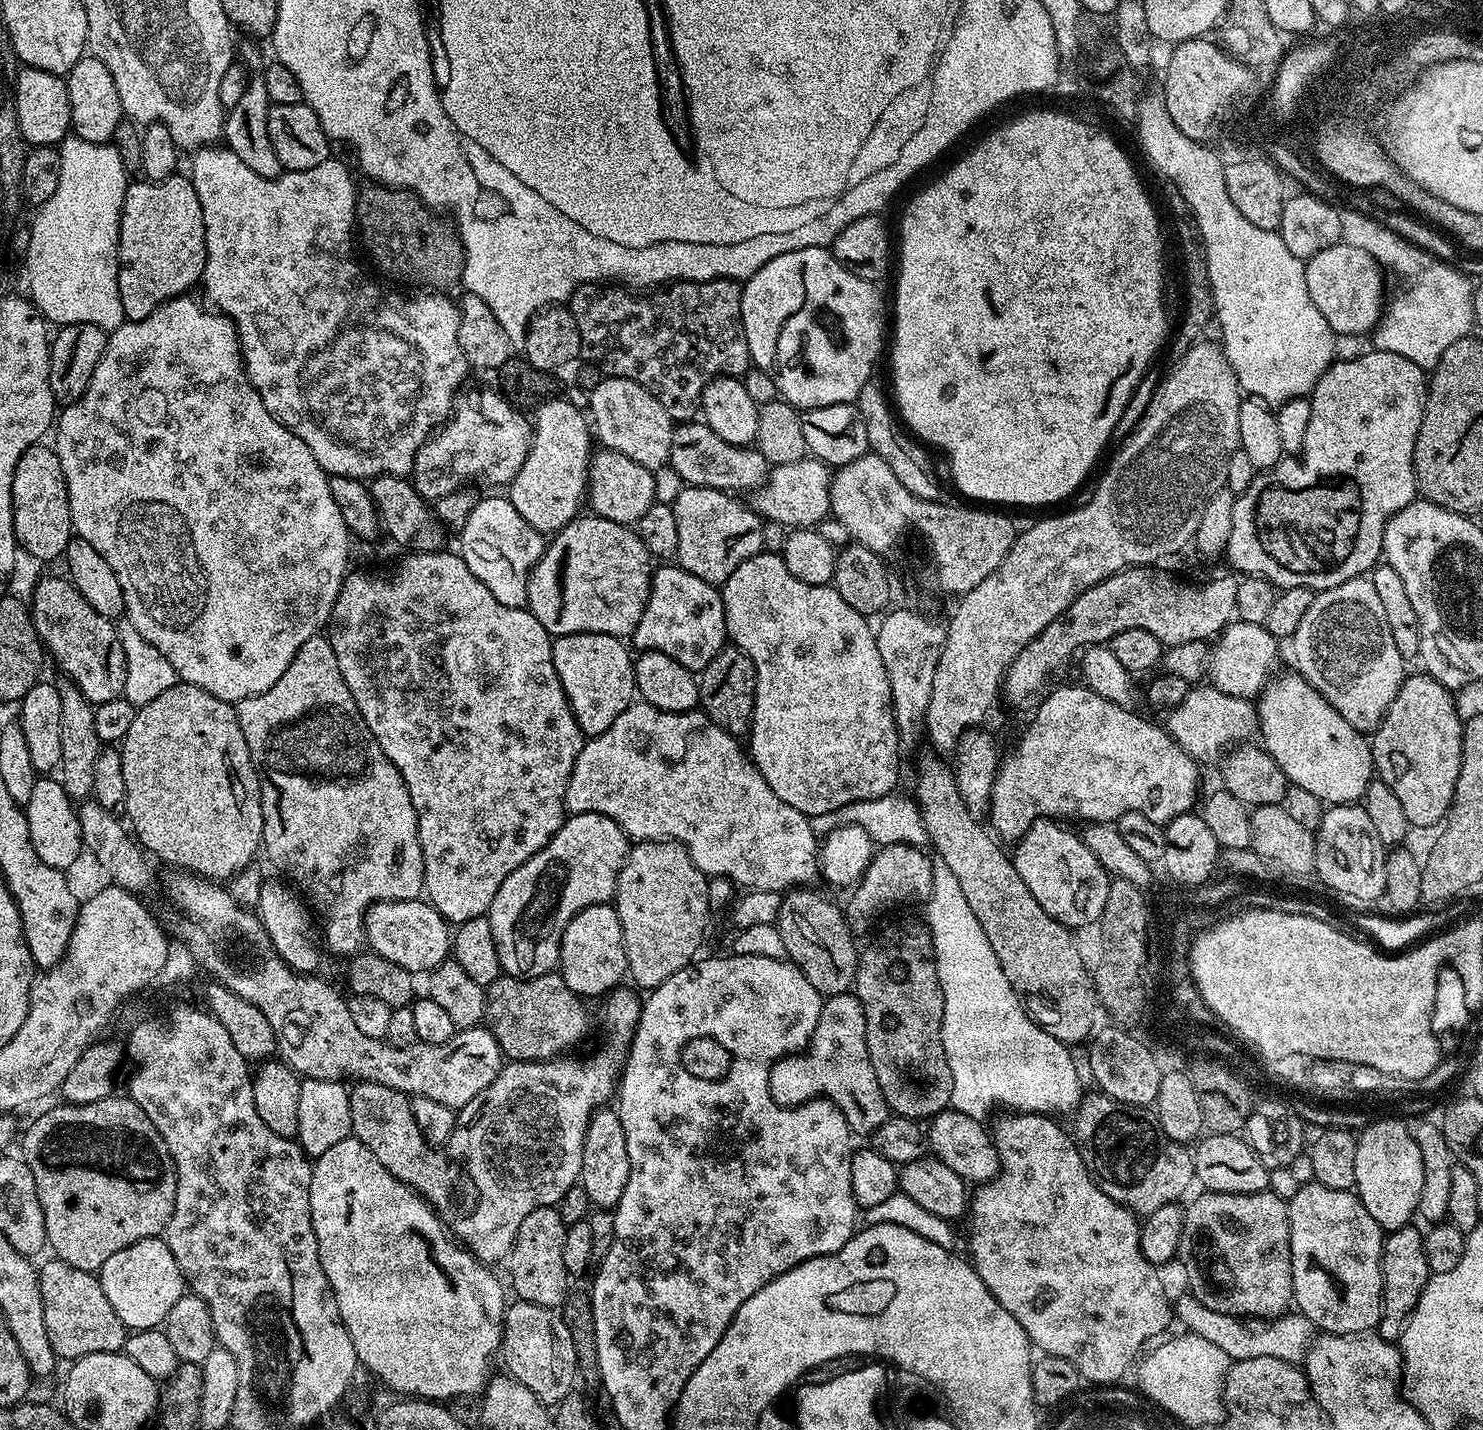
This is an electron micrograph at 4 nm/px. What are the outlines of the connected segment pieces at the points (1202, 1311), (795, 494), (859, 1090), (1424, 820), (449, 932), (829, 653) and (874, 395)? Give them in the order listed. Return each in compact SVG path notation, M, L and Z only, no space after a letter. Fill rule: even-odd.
M1182 1292L1177 1300L1175 1297L1172 1309L1175 1316L1183 1319L1191 1335L1213 1342L1214 1346L1225 1351L1228 1358L1234 1362L1246 1358L1274 1357L1298 1364L1307 1355L1308 1348L1316 1336L1315 1325L1299 1312L1287 1312L1273 1318L1244 1319L1210 1310L1189 1292Z
M805 458L798 462L777 464L769 471L764 485L751 493L750 506L759 512L764 520L783 524L788 530L794 528L815 528L826 519L832 510L830 486L832 477L829 465L815 458Z
M851 991L827 997L821 1003L818 1026L814 1026L814 1034L808 1040L808 1047L803 1049L795 1060L800 1068L777 1066L772 1068L768 1075L770 1098L774 1098L778 1106L796 1108L800 1104L807 1104L808 1101L817 1098L829 1100L834 1106L838 1106L842 1118L846 1118L848 1129L857 1137L864 1135L867 1137L877 1132L888 1121L890 1109L882 1094L882 1086L878 1086L878 1078L870 1062L870 1050L866 1050L866 1014L862 1010L862 1002Z
M1405 675L1390 710L1370 736L1375 775L1394 790L1413 829L1439 825L1452 808L1464 737L1455 695L1433 676L1419 675Z
M427 899L379 900L364 915L364 938L376 955L402 966L413 974L427 974L449 959L454 932L447 920L434 910Z
M763 551L754 558L742 562L742 566L738 566L738 570L734 570L730 578L726 578L722 586L722 595L728 640L735 647L741 648L756 667L756 693L747 747L750 749L750 759L755 764L756 770L762 774L762 778L766 778L766 786L770 786L770 790L774 790L774 794L778 794L778 798L782 798L786 806L794 806L794 810L798 810L803 816L809 818L821 816L827 812L836 814L848 804L889 795L895 789L892 787L900 780L902 749L892 709L890 678L886 678L886 666L882 666L882 654L878 654L878 642L873 625L868 625L871 624L869 617L854 610L854 606L849 606L846 598L842 598L842 594L838 594L834 586L807 584L794 578L794 574L786 570L783 555L774 552Z
M879 378L868 380L866 386L862 386L860 391L858 407L862 414L862 422L866 422L866 438L870 451L878 458L882 458L886 466L890 466L891 472L898 477L898 482L902 482L902 486L906 486L910 494L923 500L940 500L942 494L940 494L940 484L936 481L935 474L932 473L932 460L923 452L925 449L909 435L905 425L898 419L890 403L885 381L883 384ZM884 388L886 393L884 393Z

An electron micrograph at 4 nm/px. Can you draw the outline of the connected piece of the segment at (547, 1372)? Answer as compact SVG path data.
M516 1298L505 1307L504 1310L504 1338L500 1343L500 1352L507 1375L512 1379L522 1382L530 1394L534 1394L545 1406L555 1406L559 1404L566 1394L573 1391L576 1380L576 1340L572 1337L572 1332L568 1329L568 1324L559 1315L557 1309L538 1306L534 1302Z

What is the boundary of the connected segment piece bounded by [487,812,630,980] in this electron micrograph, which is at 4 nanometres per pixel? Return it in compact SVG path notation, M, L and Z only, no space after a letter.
M577 812L569 815L565 819L564 825L554 834L554 838L550 838L550 842L546 842L546 846L542 846L542 850L538 850L538 854L534 854L534 858L522 862L522 866L518 866L518 870L514 870L514 874L510 874L510 878L506 878L506 882L502 882L502 886L498 886L498 894L494 894L494 902L490 902L487 918L490 922L490 930L494 933L494 946L498 946L498 962L501 969L509 976L517 976L519 980L532 980L535 976L553 971L560 963L560 943L570 918L574 918L574 914L578 914L584 908L595 904L607 904L615 897L618 874L622 870L624 859L628 857L629 847L630 838L618 826L618 822L593 812Z

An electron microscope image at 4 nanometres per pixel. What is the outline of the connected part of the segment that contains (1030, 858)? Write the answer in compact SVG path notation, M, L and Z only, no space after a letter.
M1041 818L1031 824L1024 837L1015 841L1012 865L1018 870L1022 882L1026 882L1030 894L1034 894L1038 906L1059 924L1077 930L1095 924L1102 914L1110 877L1083 839L1077 833L1075 836L1067 832L1060 824L1063 823L1052 818Z

